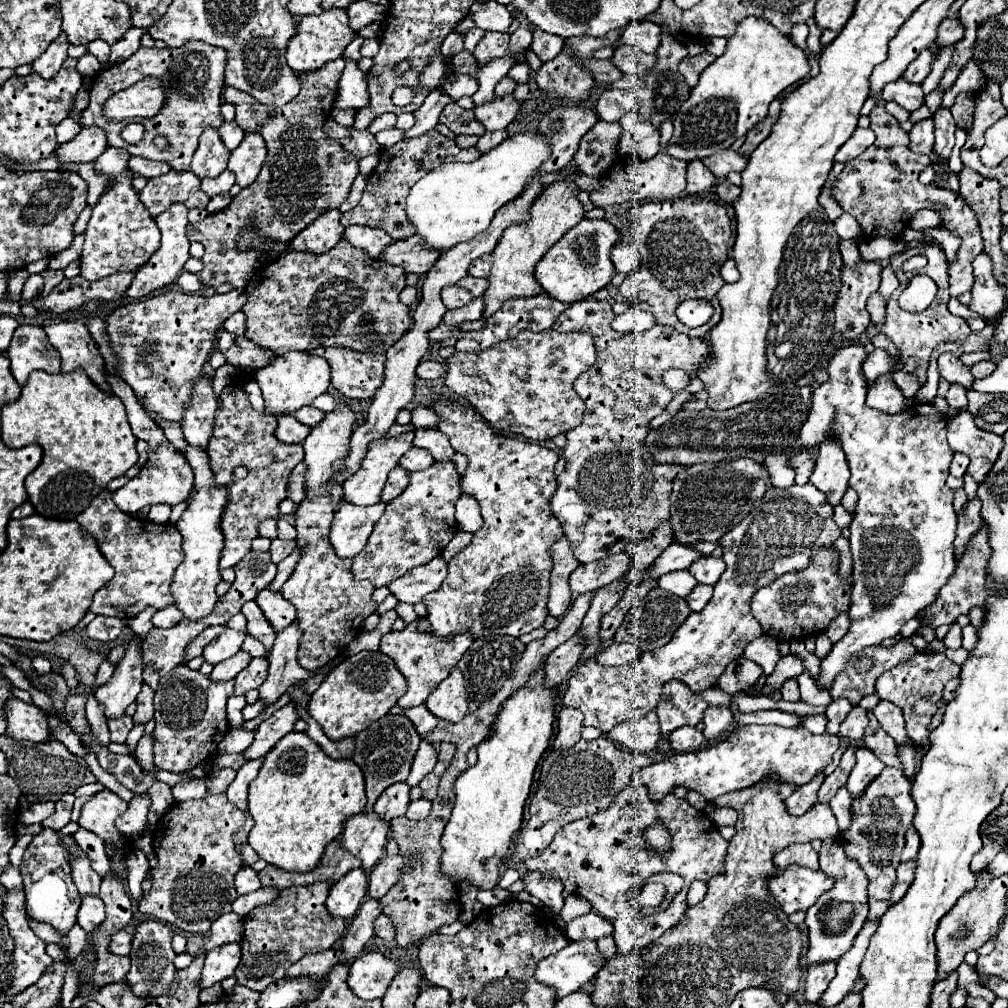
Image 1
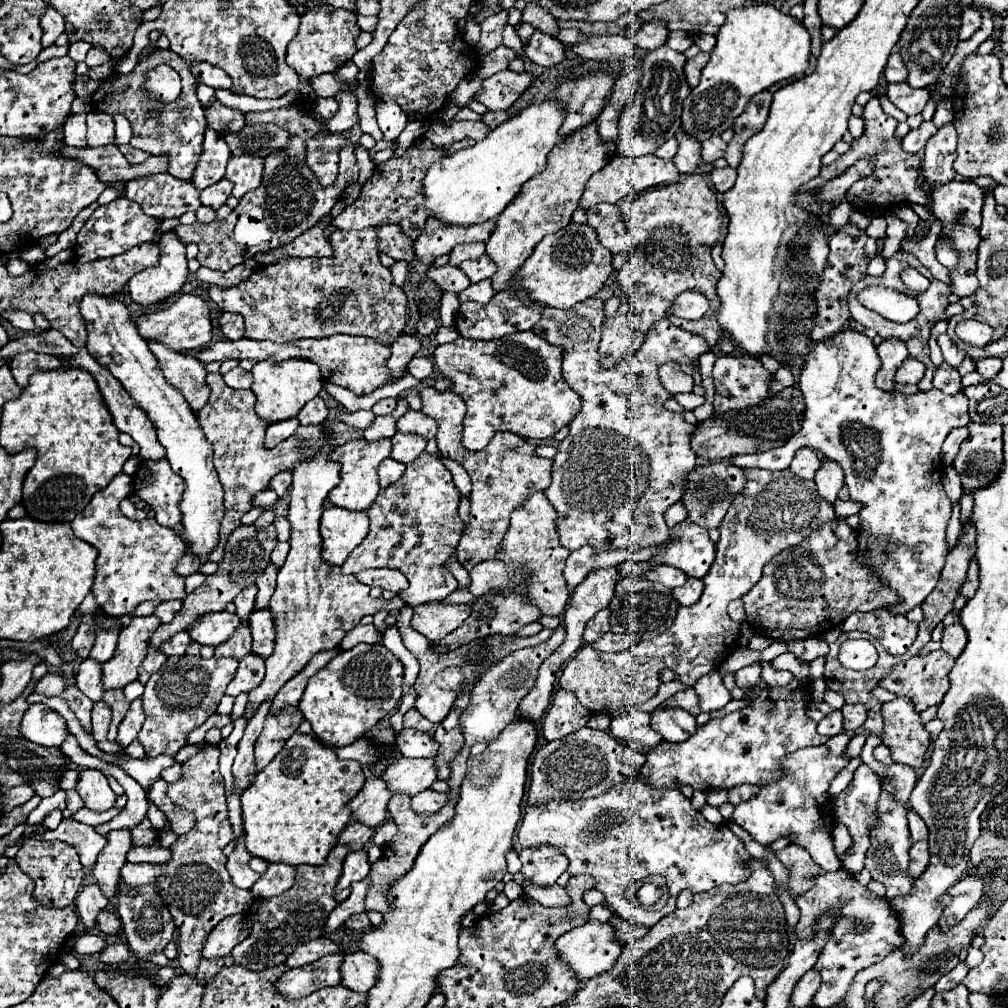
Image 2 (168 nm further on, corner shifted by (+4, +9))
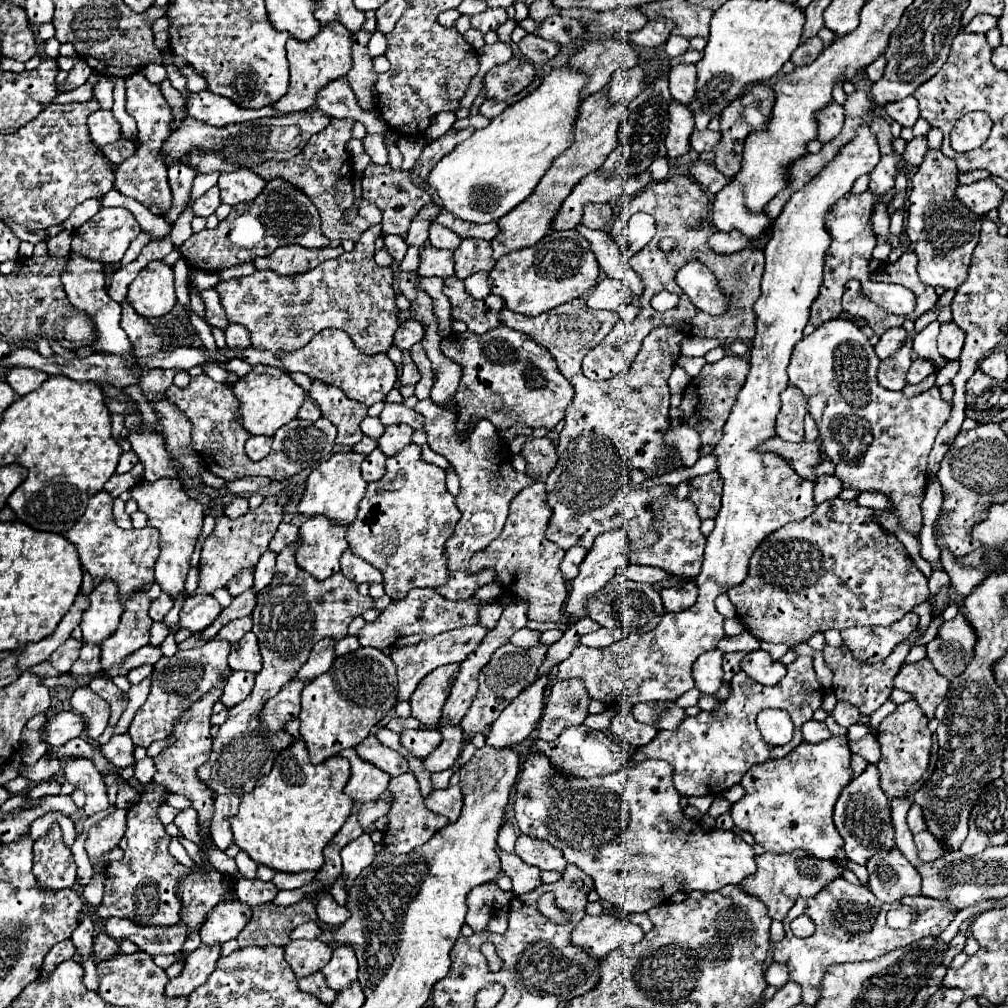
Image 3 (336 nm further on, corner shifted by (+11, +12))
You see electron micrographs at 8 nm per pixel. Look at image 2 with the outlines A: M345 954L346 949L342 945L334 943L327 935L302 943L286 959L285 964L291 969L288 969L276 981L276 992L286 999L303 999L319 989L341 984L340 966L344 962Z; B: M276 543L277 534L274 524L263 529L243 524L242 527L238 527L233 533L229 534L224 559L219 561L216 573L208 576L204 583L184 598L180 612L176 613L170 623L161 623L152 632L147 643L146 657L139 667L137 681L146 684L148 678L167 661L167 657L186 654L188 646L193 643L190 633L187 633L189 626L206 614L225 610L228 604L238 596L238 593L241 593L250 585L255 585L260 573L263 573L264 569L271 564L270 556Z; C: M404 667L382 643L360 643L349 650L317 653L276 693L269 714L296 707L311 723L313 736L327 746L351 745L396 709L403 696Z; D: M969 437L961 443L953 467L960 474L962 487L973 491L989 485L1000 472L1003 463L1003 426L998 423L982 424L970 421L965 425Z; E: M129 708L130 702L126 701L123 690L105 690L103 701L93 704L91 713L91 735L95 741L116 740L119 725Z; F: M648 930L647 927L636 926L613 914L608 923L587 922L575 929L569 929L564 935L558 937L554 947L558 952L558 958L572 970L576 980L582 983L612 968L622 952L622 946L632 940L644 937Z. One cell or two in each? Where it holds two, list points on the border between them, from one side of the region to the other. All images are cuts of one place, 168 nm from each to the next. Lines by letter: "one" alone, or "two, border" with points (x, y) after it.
A: two, border (342, 947), (336, 952), (321, 956), (313, 962), (291, 968)
B: two, border (186, 631), (176, 632), (159, 647), (159, 650), (167, 656)
C: two, border (339, 650), (307, 681), (299, 699), (298, 707)
D: one
E: two, border (103, 699), (110, 709), (107, 737)
F: two, border (609, 922), (614, 931), (614, 939), (621, 946)

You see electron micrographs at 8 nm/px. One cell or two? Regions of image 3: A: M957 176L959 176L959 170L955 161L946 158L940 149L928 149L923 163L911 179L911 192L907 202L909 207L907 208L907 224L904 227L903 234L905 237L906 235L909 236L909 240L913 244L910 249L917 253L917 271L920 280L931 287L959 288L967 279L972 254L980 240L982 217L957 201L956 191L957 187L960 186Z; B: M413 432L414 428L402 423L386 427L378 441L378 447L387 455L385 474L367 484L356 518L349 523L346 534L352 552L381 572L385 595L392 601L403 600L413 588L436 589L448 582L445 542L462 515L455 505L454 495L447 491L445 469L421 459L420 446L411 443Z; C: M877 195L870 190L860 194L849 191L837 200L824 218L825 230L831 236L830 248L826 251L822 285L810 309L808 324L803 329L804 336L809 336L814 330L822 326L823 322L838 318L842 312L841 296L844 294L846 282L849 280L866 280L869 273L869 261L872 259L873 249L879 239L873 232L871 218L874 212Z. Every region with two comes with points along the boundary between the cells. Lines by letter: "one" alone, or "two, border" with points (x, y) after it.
A: one
B: two, border (411, 443), (399, 449), (387, 457)
C: one

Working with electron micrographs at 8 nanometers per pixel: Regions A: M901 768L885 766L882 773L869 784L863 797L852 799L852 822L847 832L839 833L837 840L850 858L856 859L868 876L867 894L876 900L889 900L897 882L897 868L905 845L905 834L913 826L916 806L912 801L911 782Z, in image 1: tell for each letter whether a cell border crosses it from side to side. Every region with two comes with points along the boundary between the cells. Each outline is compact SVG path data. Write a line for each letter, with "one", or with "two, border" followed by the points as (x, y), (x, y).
A: one

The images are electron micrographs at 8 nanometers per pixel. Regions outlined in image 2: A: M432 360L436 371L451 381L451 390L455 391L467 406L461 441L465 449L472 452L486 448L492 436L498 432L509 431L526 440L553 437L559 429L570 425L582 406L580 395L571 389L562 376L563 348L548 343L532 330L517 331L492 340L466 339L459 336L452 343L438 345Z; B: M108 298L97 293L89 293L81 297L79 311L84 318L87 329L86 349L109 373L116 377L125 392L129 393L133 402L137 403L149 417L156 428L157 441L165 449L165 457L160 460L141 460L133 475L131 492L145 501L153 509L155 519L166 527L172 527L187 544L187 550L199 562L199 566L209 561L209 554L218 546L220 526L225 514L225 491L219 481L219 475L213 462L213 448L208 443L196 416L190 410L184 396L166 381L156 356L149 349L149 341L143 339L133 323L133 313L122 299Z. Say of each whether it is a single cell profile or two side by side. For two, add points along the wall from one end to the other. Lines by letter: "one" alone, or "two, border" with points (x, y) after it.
A: one
B: two, border (166, 456), (169, 465), (184, 481), (184, 489), (178, 502), (181, 534)

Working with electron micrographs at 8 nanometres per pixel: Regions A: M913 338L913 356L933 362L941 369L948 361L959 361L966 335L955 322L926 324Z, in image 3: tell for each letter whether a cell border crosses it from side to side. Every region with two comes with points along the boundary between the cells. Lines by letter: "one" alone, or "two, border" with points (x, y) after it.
A: two, border (940, 324), (936, 338), (936, 349), (948, 360)

